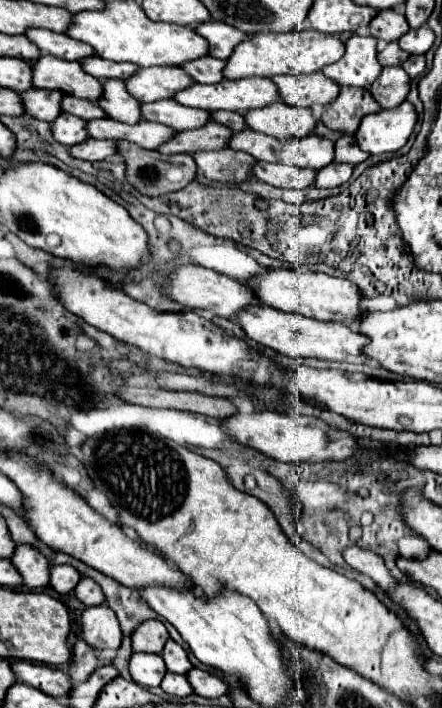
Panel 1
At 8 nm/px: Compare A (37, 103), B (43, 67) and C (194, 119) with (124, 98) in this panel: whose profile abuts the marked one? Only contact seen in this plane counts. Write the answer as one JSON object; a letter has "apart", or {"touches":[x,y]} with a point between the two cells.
{"A":"apart","B":{"touches":[102,92]},"C":{"touches":[140,112]}}

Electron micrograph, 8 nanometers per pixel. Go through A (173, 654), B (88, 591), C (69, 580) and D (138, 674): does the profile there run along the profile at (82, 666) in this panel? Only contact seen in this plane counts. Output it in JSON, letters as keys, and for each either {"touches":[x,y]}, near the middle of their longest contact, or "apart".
{"A":"apart","B":"apart","C":"apart","D":"apart"}

